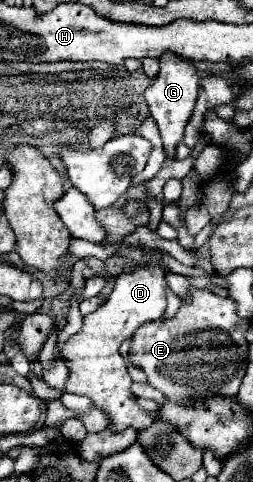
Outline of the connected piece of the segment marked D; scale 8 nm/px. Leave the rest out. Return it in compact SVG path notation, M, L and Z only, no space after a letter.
M149 263L147 267L135 267L131 273L121 273L115 281L113 293L109 299L93 313L83 319L79 333L71 335L63 347L63 355L69 359L69 381L65 385L67 393L87 395L95 407L109 413L111 429L135 427L137 431L153 423L153 415L137 405L137 395L131 391L131 377L127 363L119 353L123 341L127 341L137 327L145 321L159 319L165 313L165 277L163 267Z

